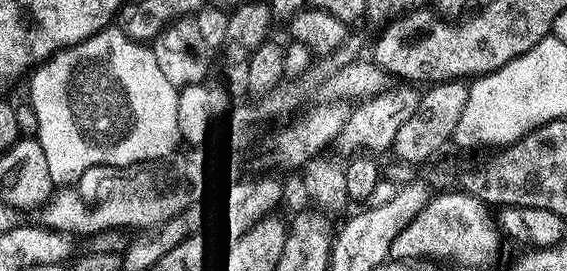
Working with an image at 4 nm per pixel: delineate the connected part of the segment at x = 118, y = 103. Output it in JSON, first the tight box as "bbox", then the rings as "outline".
{"bbox":[29,28,180,187],"outline":[[[117,28],[102,30],[76,46],[57,51],[52,58],[34,67],[30,78],[29,101],[39,121],[37,137],[56,187],[70,187],[94,166],[131,166],[149,157],[154,150],[174,151],[174,146],[180,145],[177,128],[179,90],[161,73],[154,49],[129,40],[129,36]]]}

